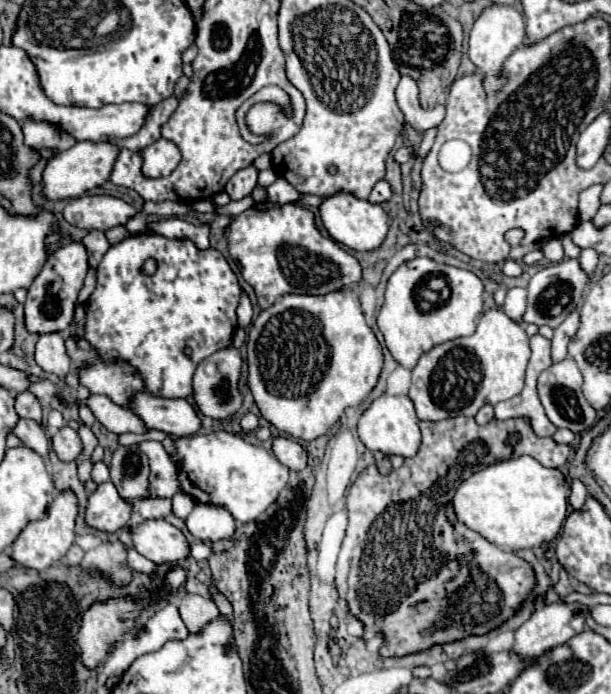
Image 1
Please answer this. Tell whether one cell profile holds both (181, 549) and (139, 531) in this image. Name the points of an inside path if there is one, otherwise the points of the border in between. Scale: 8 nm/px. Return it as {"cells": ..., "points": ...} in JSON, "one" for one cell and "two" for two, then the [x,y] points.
{"cells":"one","points":[[165,544]]}

